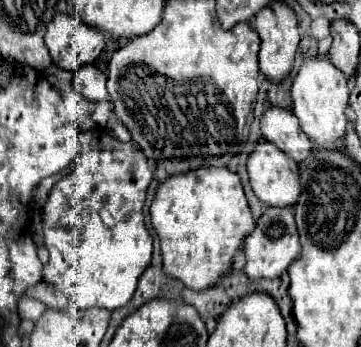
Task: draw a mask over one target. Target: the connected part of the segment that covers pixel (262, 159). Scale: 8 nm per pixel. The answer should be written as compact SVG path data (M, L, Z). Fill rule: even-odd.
M258 140L254 150L248 156L246 164L248 176L250 176L250 186L254 194L266 204L266 206L292 206L296 204L296 198L300 196L300 186L298 186L298 164L288 158L280 148L276 148L268 140Z

